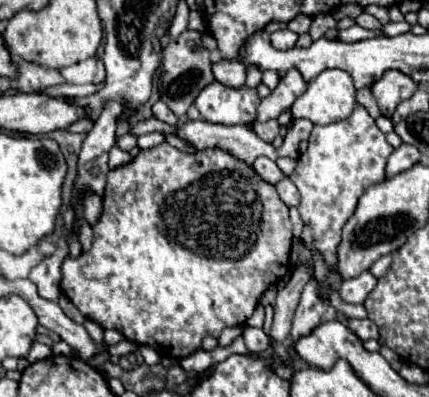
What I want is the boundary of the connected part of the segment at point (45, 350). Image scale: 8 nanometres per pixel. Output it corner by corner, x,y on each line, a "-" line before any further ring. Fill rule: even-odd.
36,342
28,354
28,362
38,362
38,360
44,360
50,356
50,348
46,344
40,344

